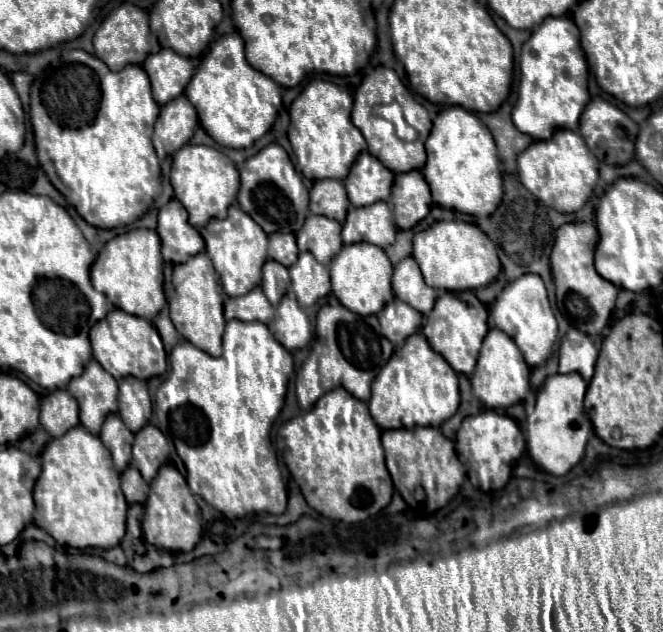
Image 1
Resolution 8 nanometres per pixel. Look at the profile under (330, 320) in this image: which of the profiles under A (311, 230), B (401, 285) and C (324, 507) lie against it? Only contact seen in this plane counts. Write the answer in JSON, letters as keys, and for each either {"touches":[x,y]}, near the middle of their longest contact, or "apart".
{"A":"apart","B":"apart","C":{"touches":[336,388]}}

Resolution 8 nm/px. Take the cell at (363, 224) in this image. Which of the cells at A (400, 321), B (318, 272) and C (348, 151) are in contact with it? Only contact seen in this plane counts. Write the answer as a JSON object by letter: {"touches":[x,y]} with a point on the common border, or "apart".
{"A":"apart","B":"apart","C":"apart"}

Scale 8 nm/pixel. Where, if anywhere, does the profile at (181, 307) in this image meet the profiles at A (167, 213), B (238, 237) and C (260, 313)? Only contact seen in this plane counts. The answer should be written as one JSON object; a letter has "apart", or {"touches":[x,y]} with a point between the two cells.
{"A":{"touches":[191,256]},"B":{"touches":[214,268]},"C":{"touches":[224,308]}}

